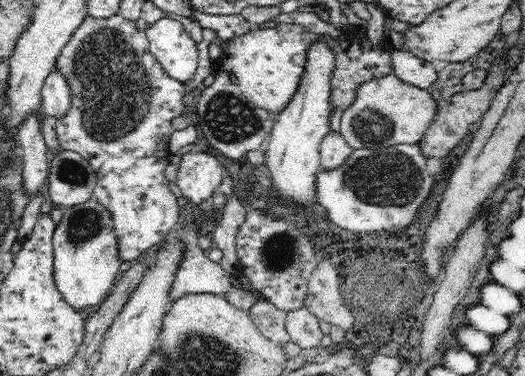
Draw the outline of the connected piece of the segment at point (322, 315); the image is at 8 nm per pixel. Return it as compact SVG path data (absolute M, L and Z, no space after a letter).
M323 259L312 273L305 298L307 308L319 321L326 322L341 330L353 326L353 315L343 306L339 294L339 278L335 268Z

